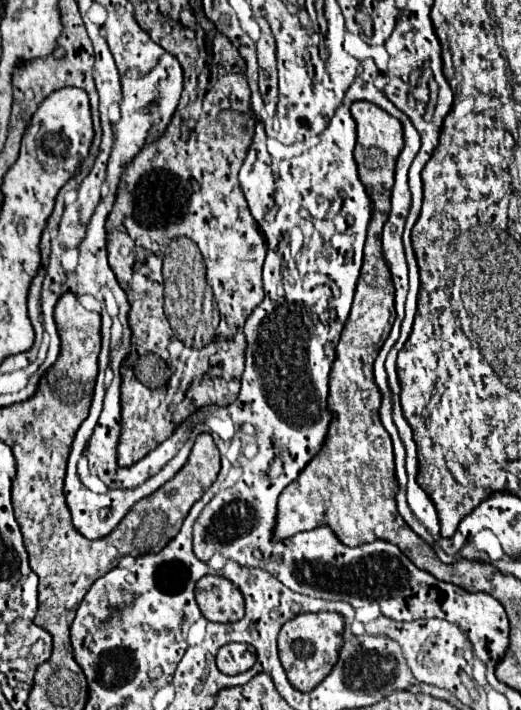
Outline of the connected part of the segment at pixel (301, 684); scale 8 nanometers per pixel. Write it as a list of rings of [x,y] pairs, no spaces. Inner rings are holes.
[[[300,613],[282,625],[278,637],[280,661],[286,669],[288,681],[298,691],[312,691],[326,679],[340,657],[340,649],[344,645],[342,635],[344,619],[340,617],[340,613]]]

